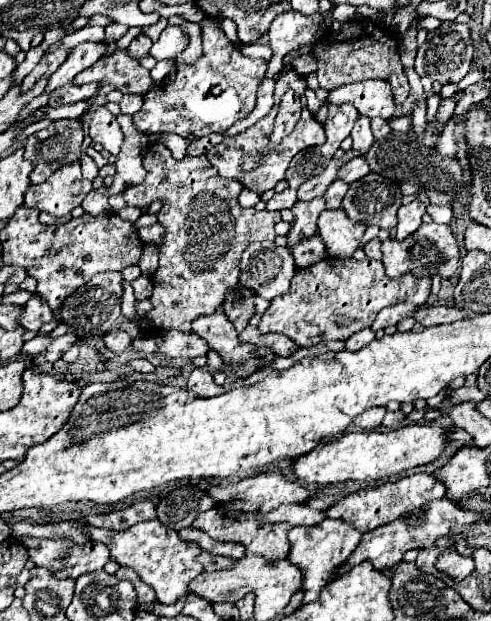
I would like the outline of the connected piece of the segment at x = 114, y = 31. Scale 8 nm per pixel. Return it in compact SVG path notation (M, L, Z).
M117 22L107 24L107 26L105 26L105 42L111 42L111 44L113 44L113 42L115 42L115 40L119 40L127 30L129 30L127 26L117 24Z

